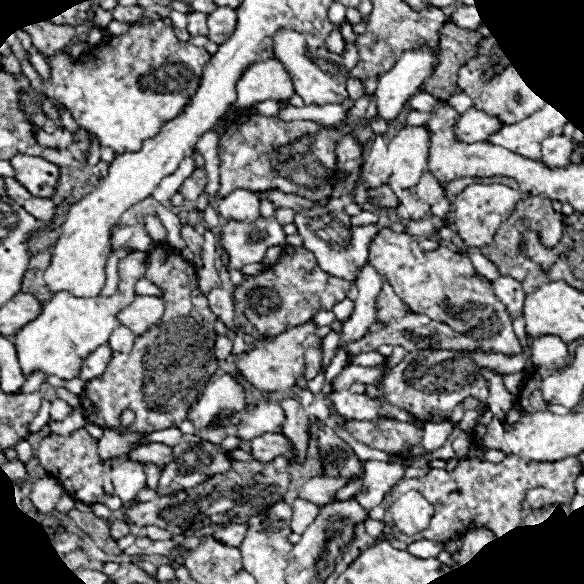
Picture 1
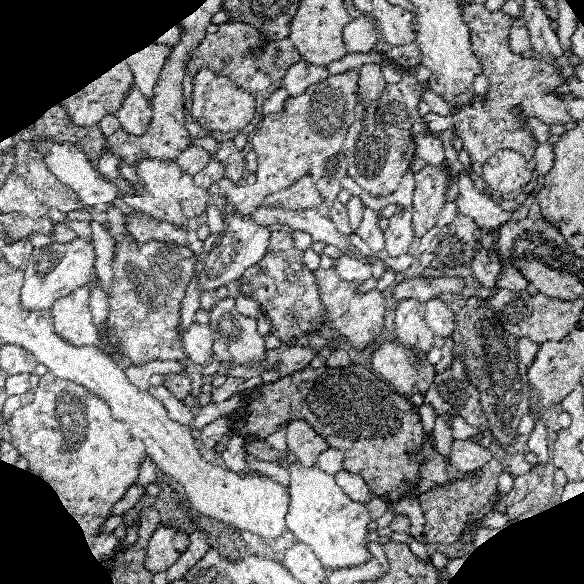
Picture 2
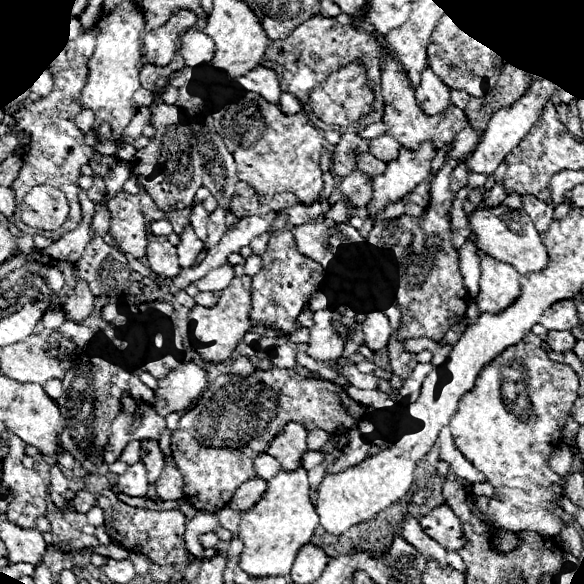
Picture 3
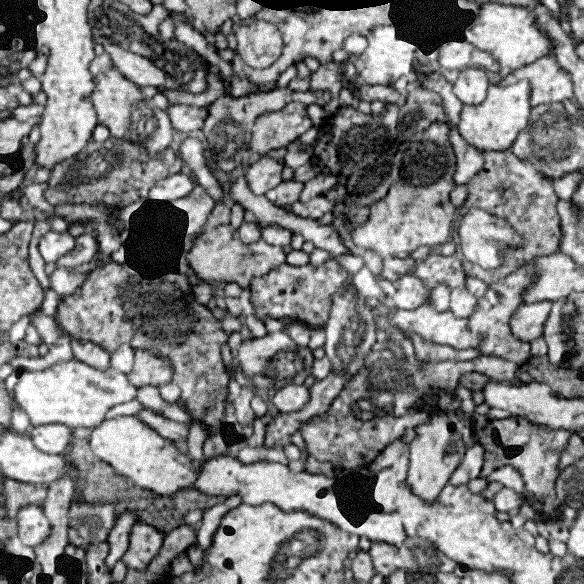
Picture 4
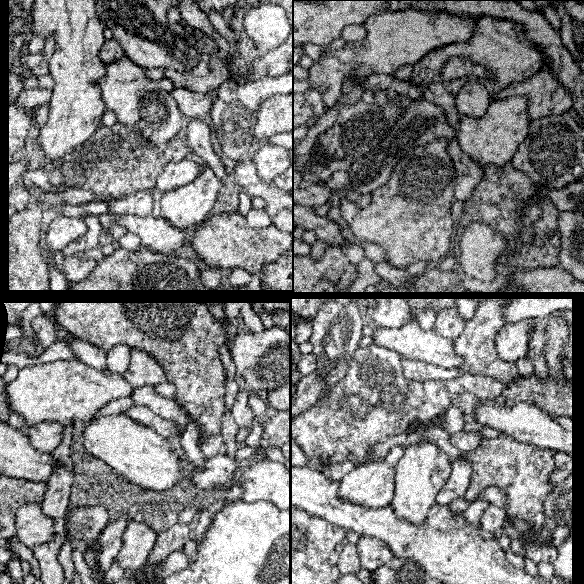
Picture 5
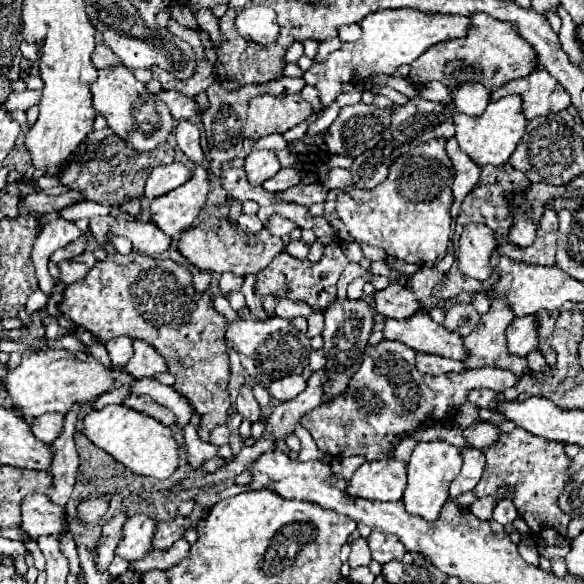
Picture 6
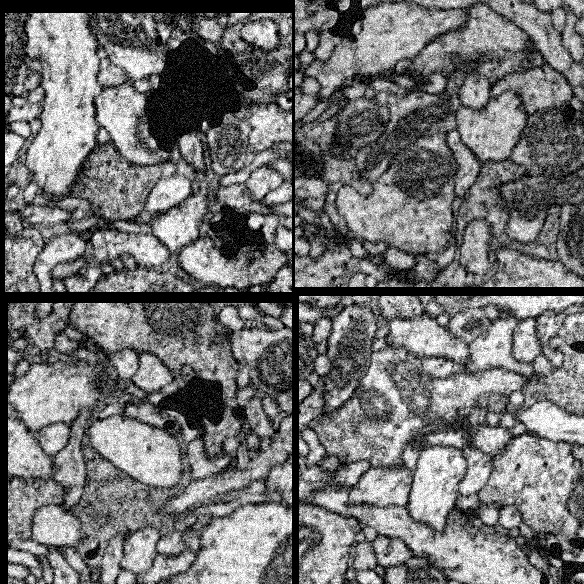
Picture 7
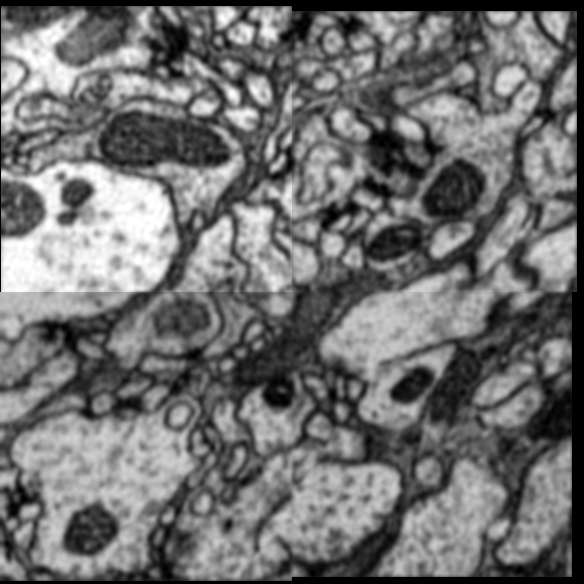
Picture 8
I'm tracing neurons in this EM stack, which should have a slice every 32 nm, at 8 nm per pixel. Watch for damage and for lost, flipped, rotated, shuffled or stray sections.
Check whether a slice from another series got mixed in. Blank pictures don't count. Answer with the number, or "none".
8

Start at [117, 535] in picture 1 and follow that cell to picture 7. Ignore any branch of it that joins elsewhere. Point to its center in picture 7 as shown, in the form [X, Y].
[13, 225]

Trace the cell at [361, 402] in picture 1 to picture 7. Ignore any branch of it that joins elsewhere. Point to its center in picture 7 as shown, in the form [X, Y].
[263, 180]

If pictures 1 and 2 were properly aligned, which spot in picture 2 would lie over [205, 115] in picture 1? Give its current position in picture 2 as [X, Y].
[107, 375]

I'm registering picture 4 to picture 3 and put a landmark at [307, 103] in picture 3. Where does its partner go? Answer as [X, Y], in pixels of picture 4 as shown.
[469, 211]

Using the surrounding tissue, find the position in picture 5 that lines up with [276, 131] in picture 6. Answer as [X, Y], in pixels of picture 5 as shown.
[285, 128]

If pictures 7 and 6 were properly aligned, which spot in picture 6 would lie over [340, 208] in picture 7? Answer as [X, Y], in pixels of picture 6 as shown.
[338, 214]

